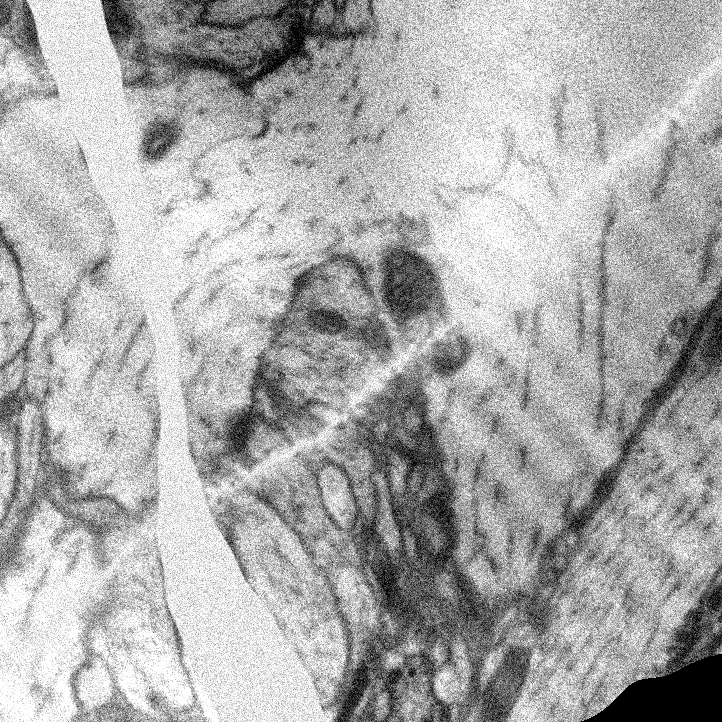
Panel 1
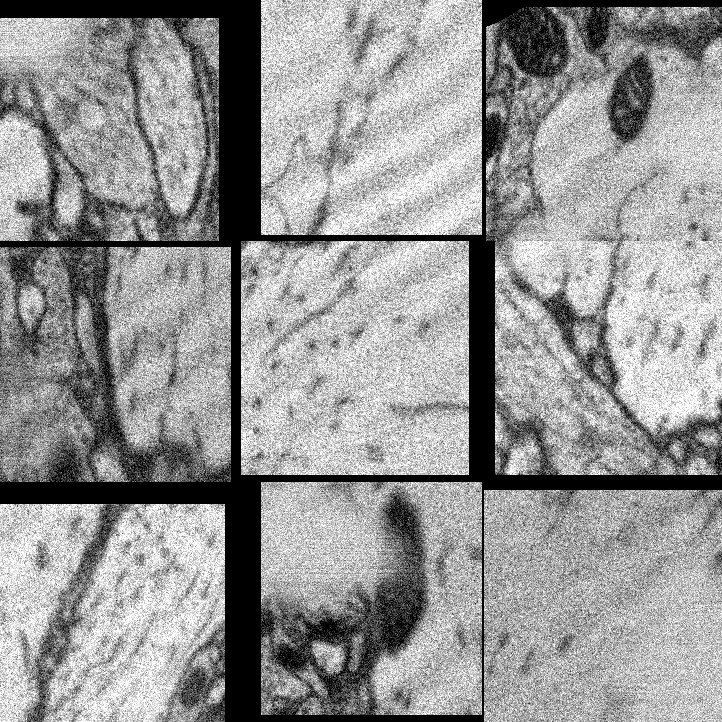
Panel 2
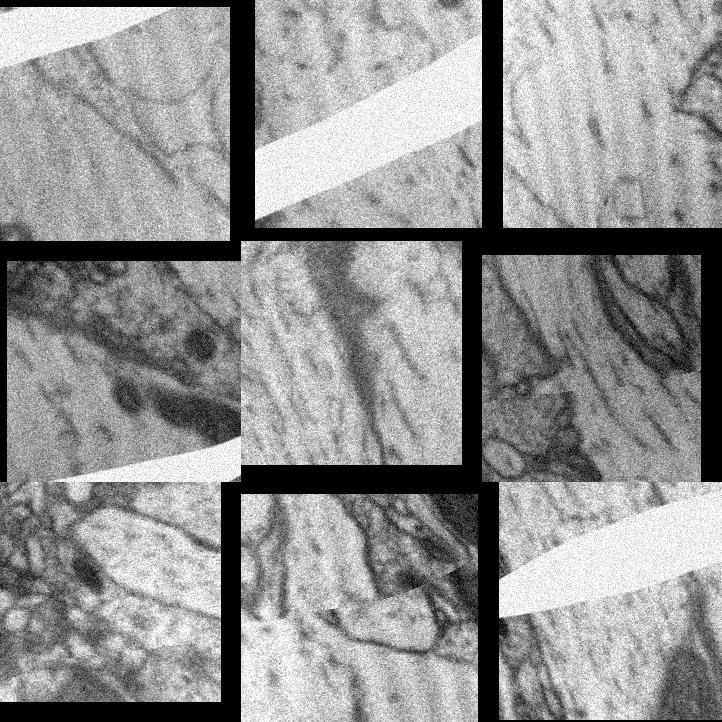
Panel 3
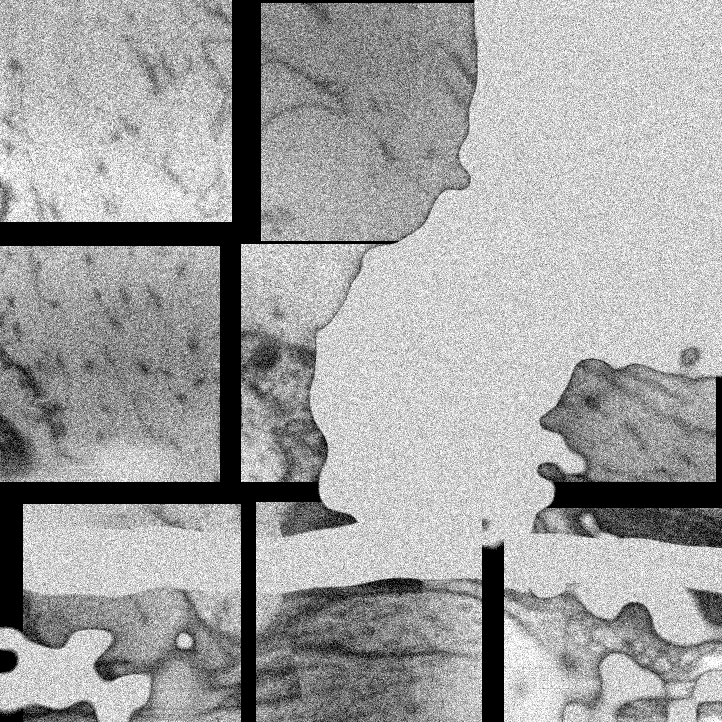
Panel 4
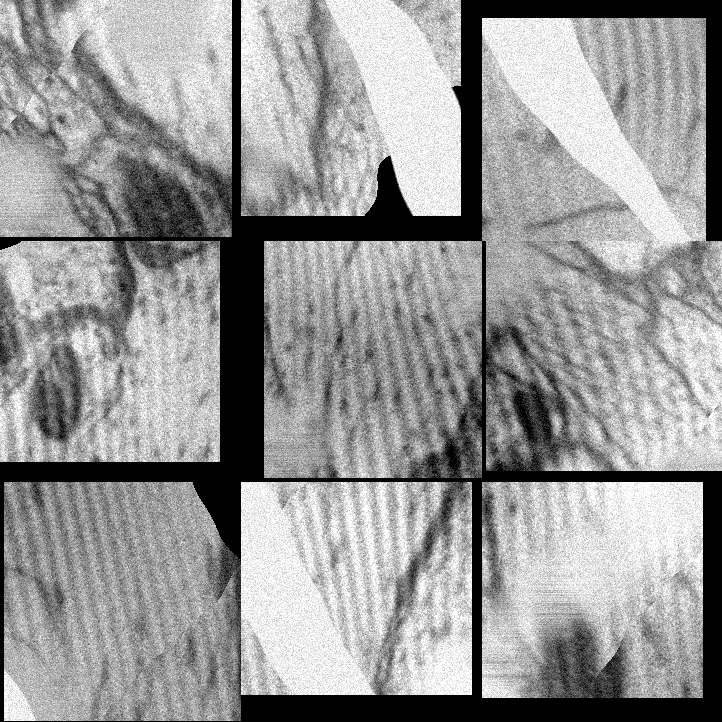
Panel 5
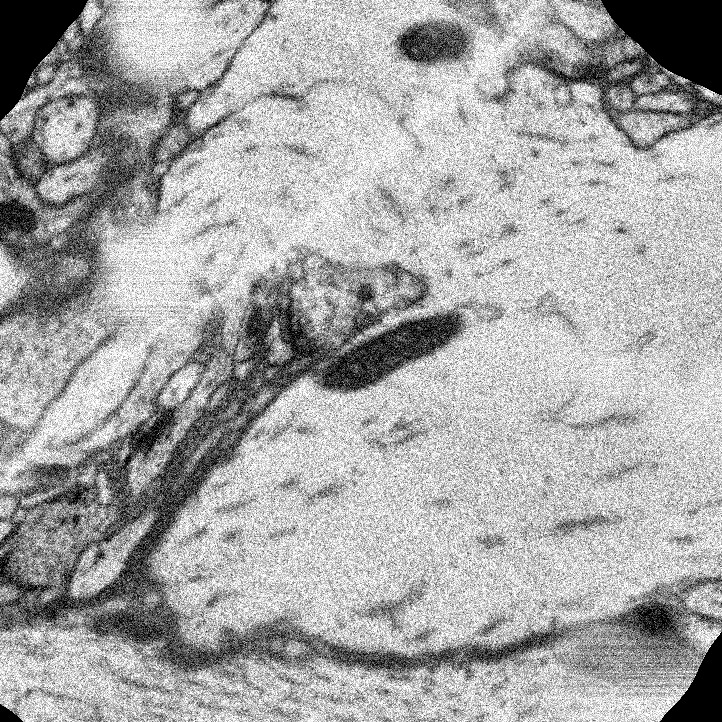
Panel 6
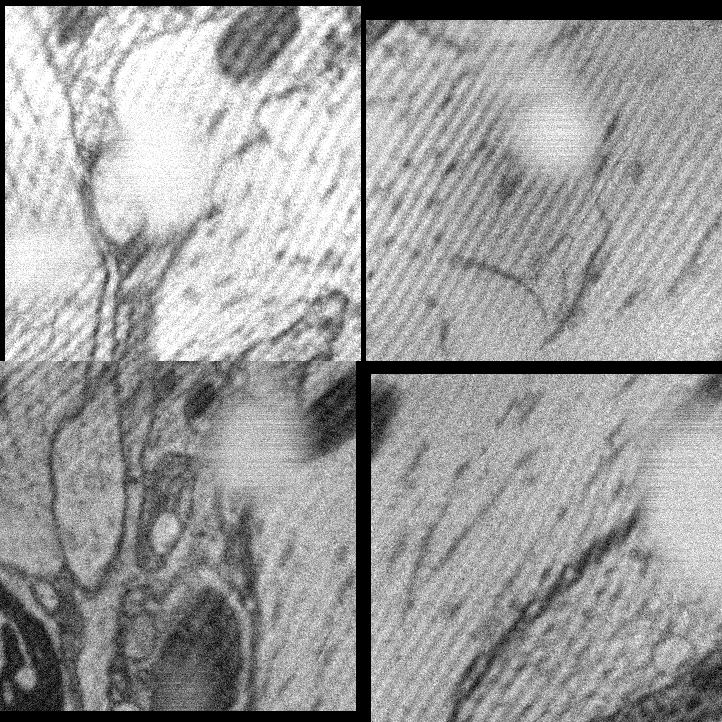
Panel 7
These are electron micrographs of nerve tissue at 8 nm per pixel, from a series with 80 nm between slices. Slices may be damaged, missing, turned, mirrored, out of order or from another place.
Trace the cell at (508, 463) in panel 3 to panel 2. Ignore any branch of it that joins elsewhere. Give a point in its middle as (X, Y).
(32, 301)

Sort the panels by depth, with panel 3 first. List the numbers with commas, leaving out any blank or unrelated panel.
3, 1, 6, 2, 5, 7, 4

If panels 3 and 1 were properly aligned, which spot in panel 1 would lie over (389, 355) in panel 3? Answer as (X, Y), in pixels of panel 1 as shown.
(562, 488)

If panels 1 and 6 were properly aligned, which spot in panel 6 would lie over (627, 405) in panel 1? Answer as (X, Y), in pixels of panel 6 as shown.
(459, 616)

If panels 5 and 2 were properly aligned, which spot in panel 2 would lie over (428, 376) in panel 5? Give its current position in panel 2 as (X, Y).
(715, 309)

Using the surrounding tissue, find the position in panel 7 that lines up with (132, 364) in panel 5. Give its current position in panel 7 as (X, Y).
(346, 71)

